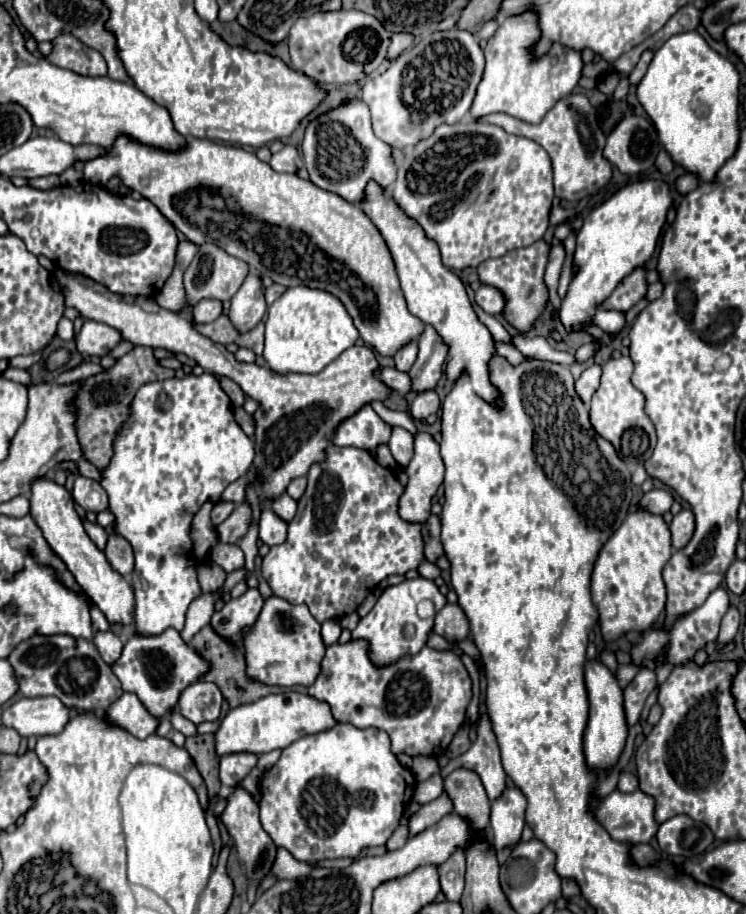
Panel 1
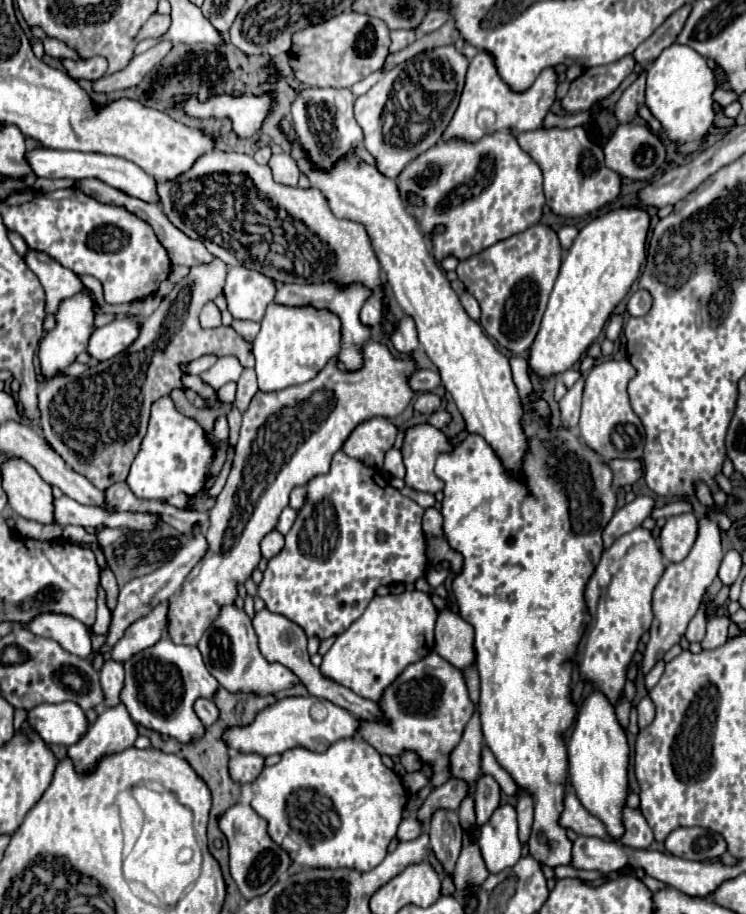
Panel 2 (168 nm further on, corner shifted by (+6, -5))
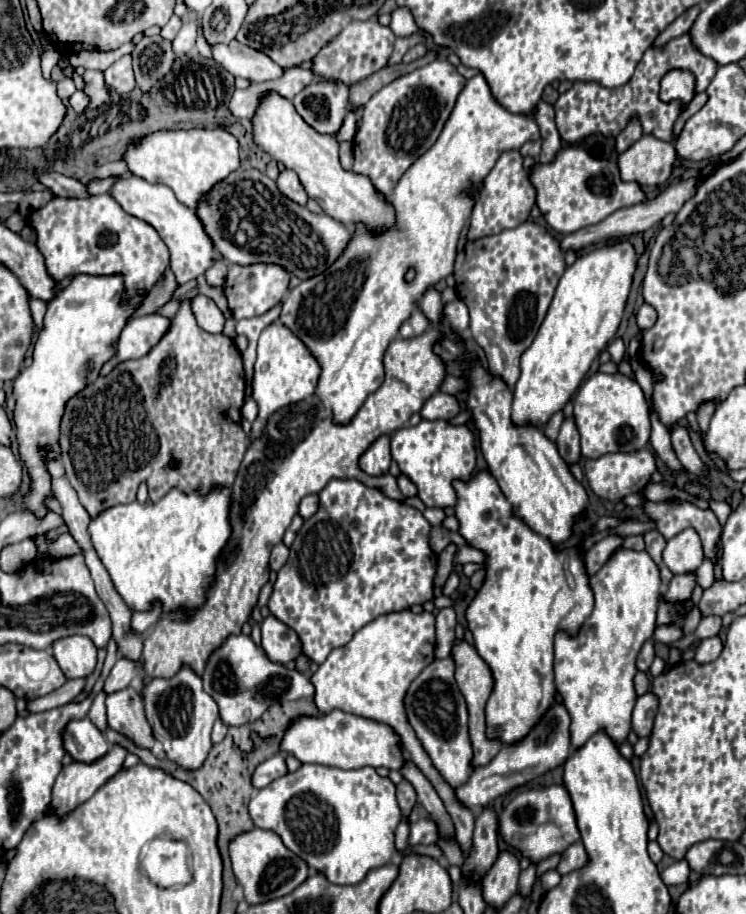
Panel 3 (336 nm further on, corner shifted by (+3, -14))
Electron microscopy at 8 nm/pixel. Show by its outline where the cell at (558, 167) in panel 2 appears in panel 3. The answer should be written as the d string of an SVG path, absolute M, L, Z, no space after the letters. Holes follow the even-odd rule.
M565 144L553 158L553 162L531 166L531 182L537 188L537 206L543 212L547 224L561 234L571 234L591 224L599 224L603 218L619 208L645 200L637 182L623 182L619 178L617 164L597 160L589 156L581 146Z

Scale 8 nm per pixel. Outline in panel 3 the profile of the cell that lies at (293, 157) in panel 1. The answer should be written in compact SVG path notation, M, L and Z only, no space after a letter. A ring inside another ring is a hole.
M283 170L281 174L279 174L279 178L277 178L277 188L287 196L287 198L291 198L291 200L295 200L297 204L305 204L307 202L307 192L305 192L305 188L301 186L301 182L299 182L299 178L297 178L297 174L293 172L293 170Z

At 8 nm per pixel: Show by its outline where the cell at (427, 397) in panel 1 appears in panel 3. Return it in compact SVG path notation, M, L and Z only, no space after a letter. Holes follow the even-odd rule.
M435 392L421 408L421 416L425 420L451 420L459 414L459 402L455 396Z

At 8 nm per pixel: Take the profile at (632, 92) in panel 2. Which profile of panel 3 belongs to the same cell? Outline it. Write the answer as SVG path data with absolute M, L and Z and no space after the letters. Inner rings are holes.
M631 116L631 120L627 122L627 126L623 128L623 132L617 136L617 150L623 152L627 150L635 140L639 140L643 136L643 128L637 116Z

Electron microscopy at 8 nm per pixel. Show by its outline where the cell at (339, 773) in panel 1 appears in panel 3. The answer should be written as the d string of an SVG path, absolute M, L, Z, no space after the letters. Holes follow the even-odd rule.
M301 764L295 772L287 772L283 778L277 778L275 782L271 782L269 786L255 790L251 802L249 802L249 816L253 820L253 824L257 828L265 828L265 830L273 830L275 834L279 834L279 838L283 840L283 844L295 852L299 858L303 858L307 862L309 868L325 874L325 878L333 884L359 884L373 868L379 868L383 864L387 864L395 852L395 828L403 818L403 812L399 810L397 798L395 798L395 784L389 778L383 778L377 774L375 768L371 766L363 766L357 770L343 770L343 768L331 768L331 766L321 766L321 764Z

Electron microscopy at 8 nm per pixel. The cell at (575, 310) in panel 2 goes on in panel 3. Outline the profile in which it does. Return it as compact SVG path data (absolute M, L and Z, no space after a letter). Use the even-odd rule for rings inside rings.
M625 238L585 252L573 266L567 266L533 344L521 356L521 376L513 392L515 424L545 426L573 396L595 356L615 336L635 272L637 252Z

